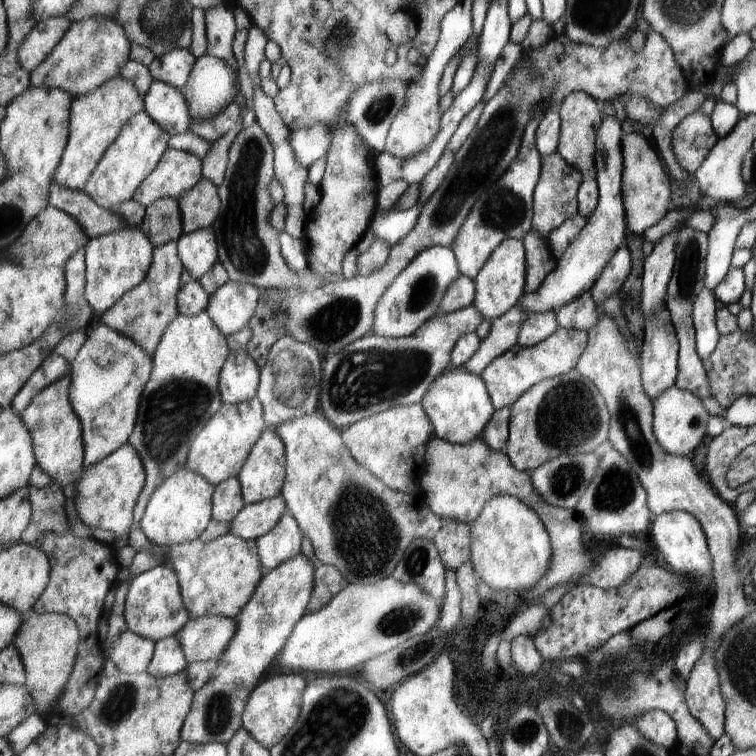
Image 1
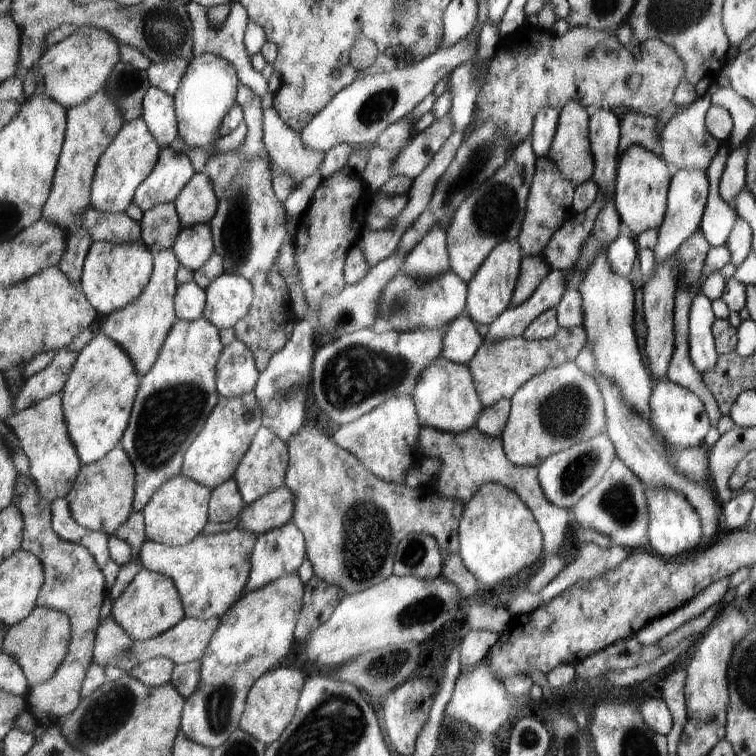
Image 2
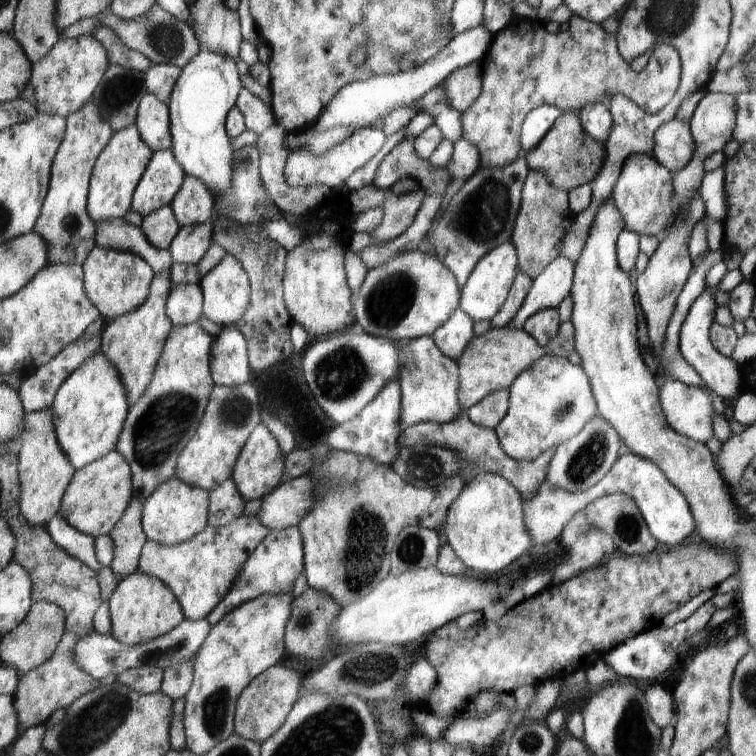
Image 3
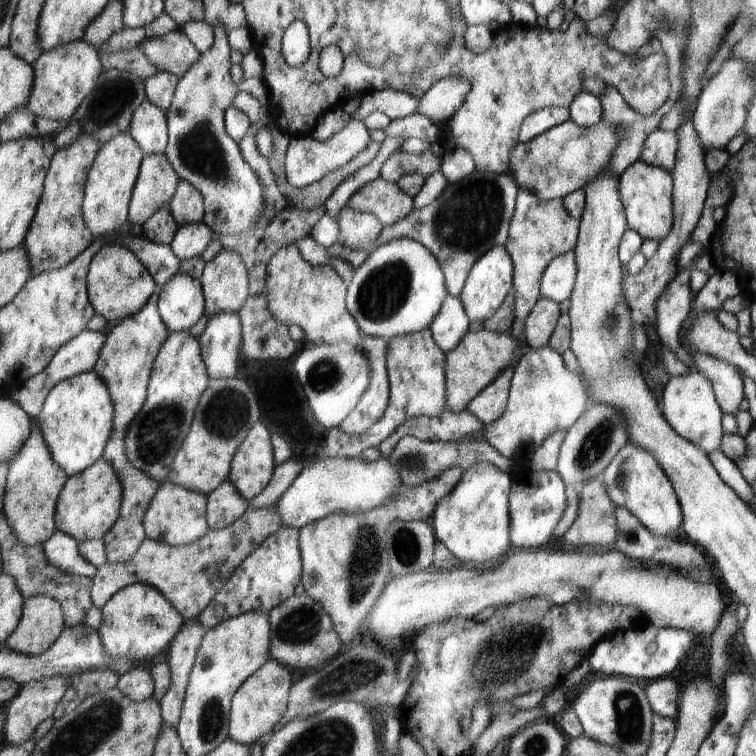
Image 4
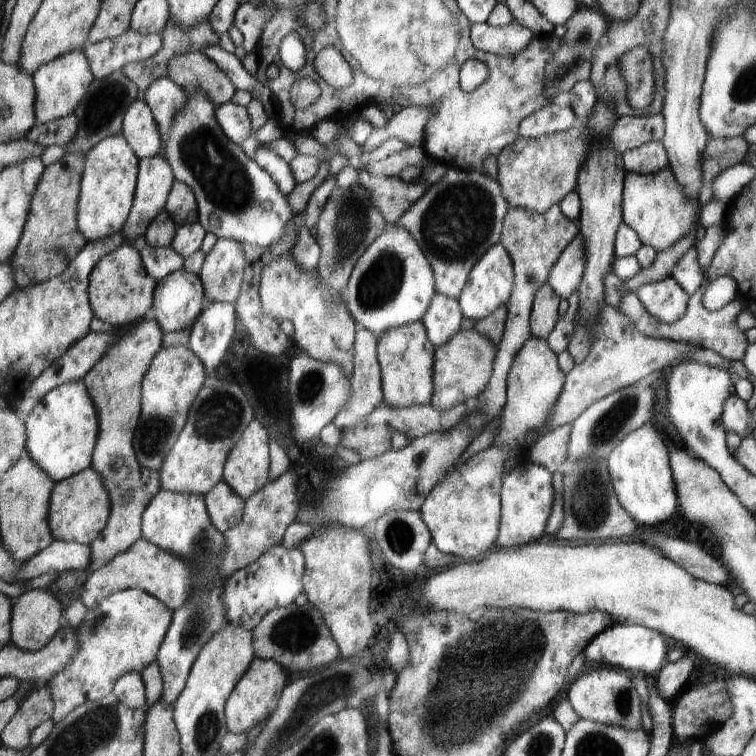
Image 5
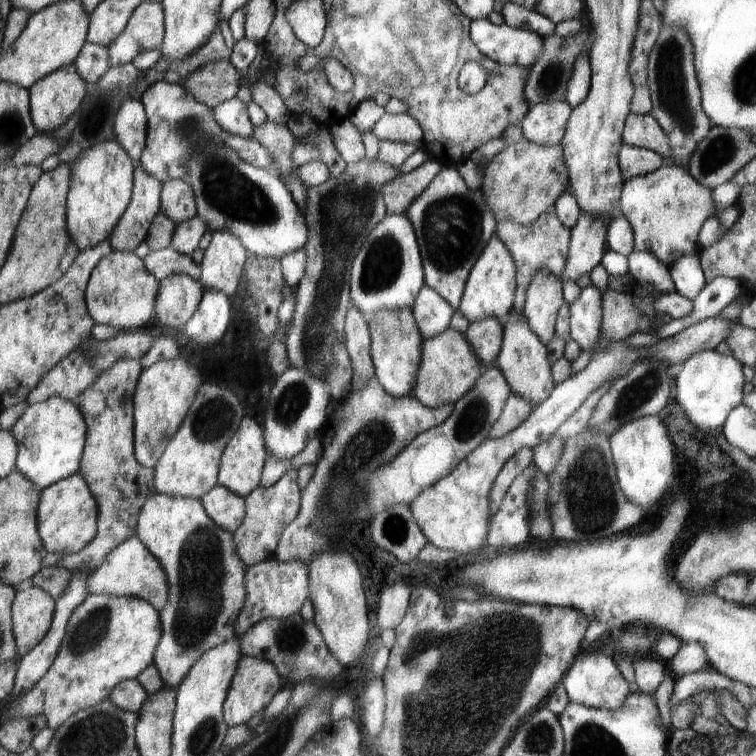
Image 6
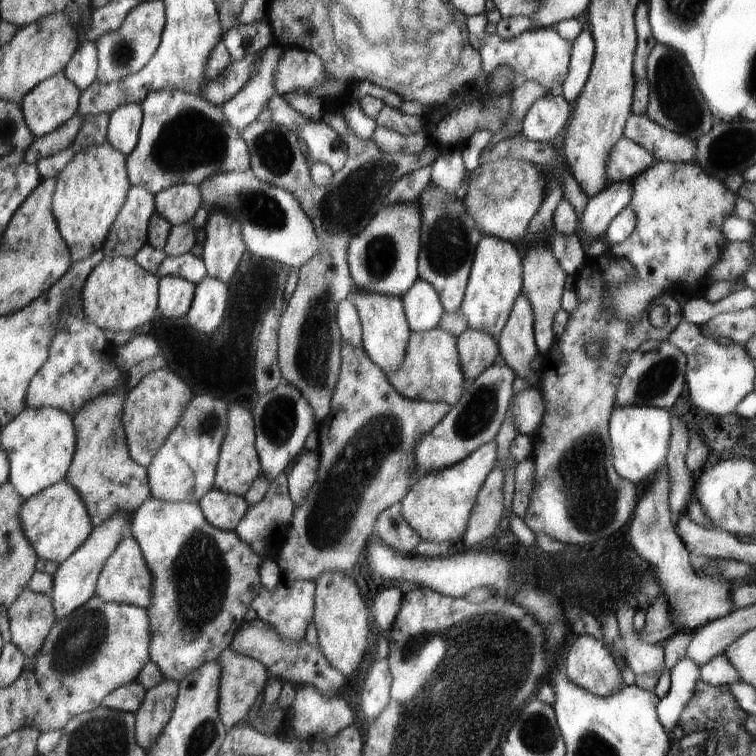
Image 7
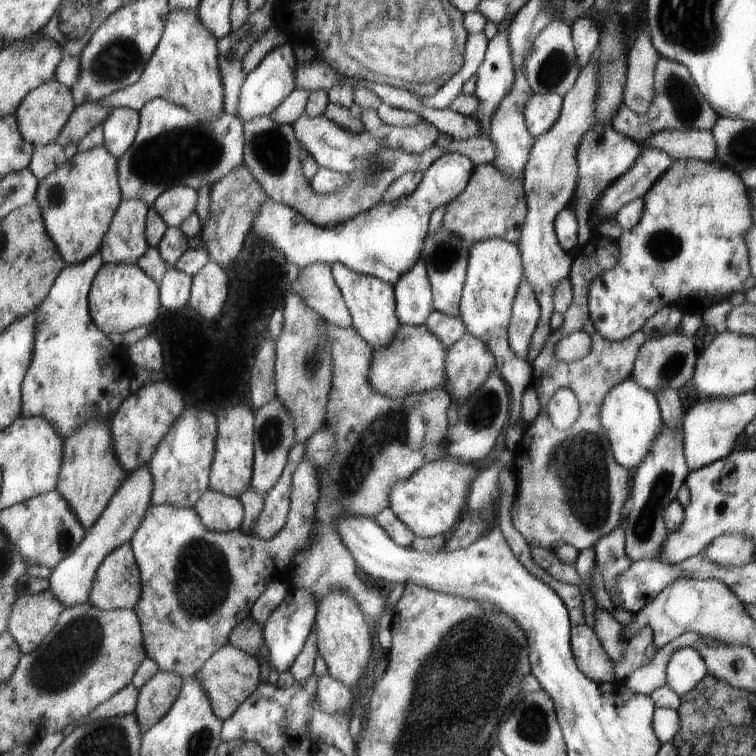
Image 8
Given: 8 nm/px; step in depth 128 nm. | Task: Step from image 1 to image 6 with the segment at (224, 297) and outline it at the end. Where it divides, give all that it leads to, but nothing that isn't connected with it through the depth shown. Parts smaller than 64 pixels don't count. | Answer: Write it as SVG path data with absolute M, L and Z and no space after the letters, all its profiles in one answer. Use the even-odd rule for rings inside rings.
M227 230L213 232L201 262L203 272L200 281L204 288L219 290L228 297L237 294L250 255L235 234Z

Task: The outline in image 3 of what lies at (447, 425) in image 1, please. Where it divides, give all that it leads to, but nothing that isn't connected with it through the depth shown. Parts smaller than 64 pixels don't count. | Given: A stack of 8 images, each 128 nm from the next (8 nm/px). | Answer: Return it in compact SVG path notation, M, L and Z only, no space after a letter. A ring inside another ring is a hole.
M422 337L402 342L402 372L398 377L402 387L402 430L420 423L450 424L462 416L464 407L460 401L462 374L457 361L446 356L433 337Z

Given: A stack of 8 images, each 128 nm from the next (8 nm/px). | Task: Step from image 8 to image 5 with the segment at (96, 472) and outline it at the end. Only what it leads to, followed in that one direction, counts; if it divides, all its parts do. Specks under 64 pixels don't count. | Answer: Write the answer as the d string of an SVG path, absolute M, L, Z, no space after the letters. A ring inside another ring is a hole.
M152 315L146 316L138 326L129 332L129 334L121 337L119 342L107 352L103 360L99 362L94 369L84 378L85 386L89 388L89 394L95 402L97 414L99 414L99 440L97 440L97 448L93 454L93 462L91 468L97 470L103 478L103 484L109 492L111 498L111 516L105 530L90 544L91 545L91 566L88 572L92 573L99 568L103 568L109 564L115 556L127 552L134 546L141 537L142 518L147 506L153 501L154 496L161 492L160 471L149 470L139 462L138 455L134 448L135 431L138 429L139 418L142 414L142 386L147 371L150 369L154 358L158 356L159 351L163 348L163 338L165 332L158 320Z

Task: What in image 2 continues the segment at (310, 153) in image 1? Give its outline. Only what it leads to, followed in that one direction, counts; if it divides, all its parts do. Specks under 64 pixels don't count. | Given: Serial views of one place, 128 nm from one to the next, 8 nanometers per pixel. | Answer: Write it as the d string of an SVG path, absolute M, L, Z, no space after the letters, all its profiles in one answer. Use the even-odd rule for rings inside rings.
M471 34L467 36L465 40L461 40L459 44L455 44L455 46L449 46L449 48L443 47L435 52L435 54L407 60L403 67L396 67L396 69L392 71L369 75L353 82L353 84L350 84L347 88L343 88L339 94L336 94L335 98L327 104L326 108L317 114L310 124L303 129L303 132L301 132L303 144L305 144L307 148L317 150L317 152L327 153L341 143L353 143L355 145L365 142L367 145L372 146L373 142L375 142L389 126L405 118L405 116L407 116L409 112L413 112L429 94L433 94L435 86L437 86L441 80L445 80L447 76L453 74L453 72L460 66L463 66L463 64L471 62L471 60L475 58L477 50L479 50L479 38L473 38L473 34Z

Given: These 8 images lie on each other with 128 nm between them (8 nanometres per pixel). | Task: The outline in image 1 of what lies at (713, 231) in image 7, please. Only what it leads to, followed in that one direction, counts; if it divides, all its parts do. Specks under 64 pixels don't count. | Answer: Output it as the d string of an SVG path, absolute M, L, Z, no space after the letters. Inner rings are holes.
M631 132L624 135L621 140L621 189L626 228L632 233L642 234L646 228L657 224L671 208L674 185L655 147L641 134Z

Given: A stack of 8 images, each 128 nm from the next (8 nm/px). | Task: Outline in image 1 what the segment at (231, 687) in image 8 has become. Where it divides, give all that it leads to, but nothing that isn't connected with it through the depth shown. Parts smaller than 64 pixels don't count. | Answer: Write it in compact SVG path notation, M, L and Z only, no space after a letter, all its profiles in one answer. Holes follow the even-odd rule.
M272 670L253 690L243 716L244 727L264 747L272 749L291 732L301 716L303 698L307 690L305 678L298 674L284 674L281 670Z

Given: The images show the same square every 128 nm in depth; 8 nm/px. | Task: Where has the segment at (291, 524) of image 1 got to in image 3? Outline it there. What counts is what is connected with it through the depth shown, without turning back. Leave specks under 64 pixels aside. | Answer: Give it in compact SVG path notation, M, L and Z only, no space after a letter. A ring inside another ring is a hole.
M298 526L289 529L274 529L266 537L239 574L231 593L218 605L218 608L207 618L208 622L215 627L230 611L239 606L253 601L264 595L287 593L293 590L295 580L306 570L305 546L302 532Z

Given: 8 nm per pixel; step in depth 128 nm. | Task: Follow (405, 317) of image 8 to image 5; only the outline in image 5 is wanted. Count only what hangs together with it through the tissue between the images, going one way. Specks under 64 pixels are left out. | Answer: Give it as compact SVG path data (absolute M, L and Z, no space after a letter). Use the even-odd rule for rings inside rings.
M441 293L435 294L423 318L431 342L436 347L449 342L449 338L461 330L463 316L459 301Z

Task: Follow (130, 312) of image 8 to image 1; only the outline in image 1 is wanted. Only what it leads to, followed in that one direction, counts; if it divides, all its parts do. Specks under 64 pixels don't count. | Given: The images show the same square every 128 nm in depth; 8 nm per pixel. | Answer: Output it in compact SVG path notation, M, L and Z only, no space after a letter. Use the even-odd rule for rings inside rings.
M140 227L123 228L113 234L90 239L85 248L87 263L85 298L94 310L102 314L111 310L131 290L143 284L153 266L155 246Z

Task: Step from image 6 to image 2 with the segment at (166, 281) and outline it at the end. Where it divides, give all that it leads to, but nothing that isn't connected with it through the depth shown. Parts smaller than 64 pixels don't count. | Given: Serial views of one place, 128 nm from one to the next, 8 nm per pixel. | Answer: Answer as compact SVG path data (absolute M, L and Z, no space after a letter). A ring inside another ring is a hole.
M189 281L178 288L175 298L175 312L178 320L195 322L204 316L207 302L206 289L197 282Z

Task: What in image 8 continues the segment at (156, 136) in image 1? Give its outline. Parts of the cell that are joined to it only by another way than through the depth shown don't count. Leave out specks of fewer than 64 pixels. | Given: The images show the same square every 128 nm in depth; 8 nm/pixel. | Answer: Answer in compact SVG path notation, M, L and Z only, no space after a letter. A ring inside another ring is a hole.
M106 145L98 146L87 152L78 151L65 166L39 182L35 198L41 206L47 234L60 248L69 267L89 260L102 249L123 200L118 166L119 159L107 150Z

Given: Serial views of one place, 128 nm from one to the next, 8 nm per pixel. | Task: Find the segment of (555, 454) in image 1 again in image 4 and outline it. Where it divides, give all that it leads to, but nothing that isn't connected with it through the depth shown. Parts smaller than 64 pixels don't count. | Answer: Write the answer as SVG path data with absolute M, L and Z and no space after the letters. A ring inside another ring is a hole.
M527 346L523 358L515 367L507 410L497 422L485 424L485 441L492 444L499 454L509 458L509 460L531 458L531 454L535 454L551 434L559 431L568 432L590 403L591 400L585 394L579 373L571 372L565 366L563 356L559 352L555 352L548 346L543 348Z

